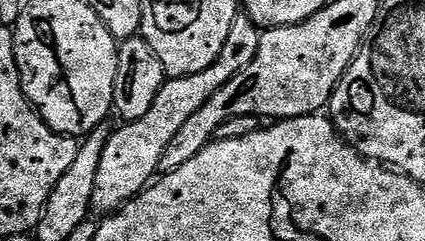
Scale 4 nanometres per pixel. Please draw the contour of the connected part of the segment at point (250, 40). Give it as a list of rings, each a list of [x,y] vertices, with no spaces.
[[[240,16],[234,21],[220,56],[207,70],[183,78],[170,78],[162,85],[148,116],[119,125],[119,130],[109,135],[96,174],[93,209],[97,213],[99,210],[102,216],[109,216],[121,210],[155,181],[164,152],[168,144],[172,144],[176,132],[180,132],[180,128],[188,124],[189,118],[196,116],[196,112],[200,112],[200,108],[204,108],[208,100],[212,100],[212,96],[224,88],[224,84],[228,84],[244,67],[252,64],[252,60],[256,60],[261,39],[262,34],[253,20]]]

